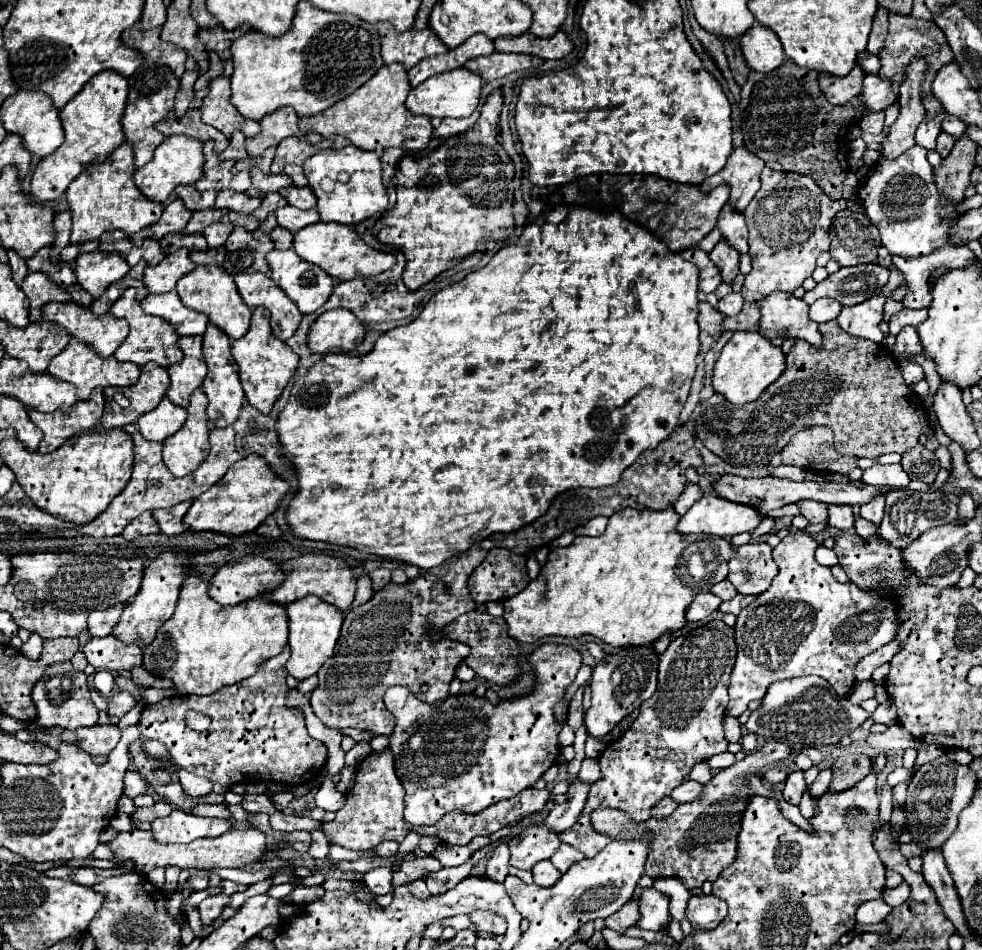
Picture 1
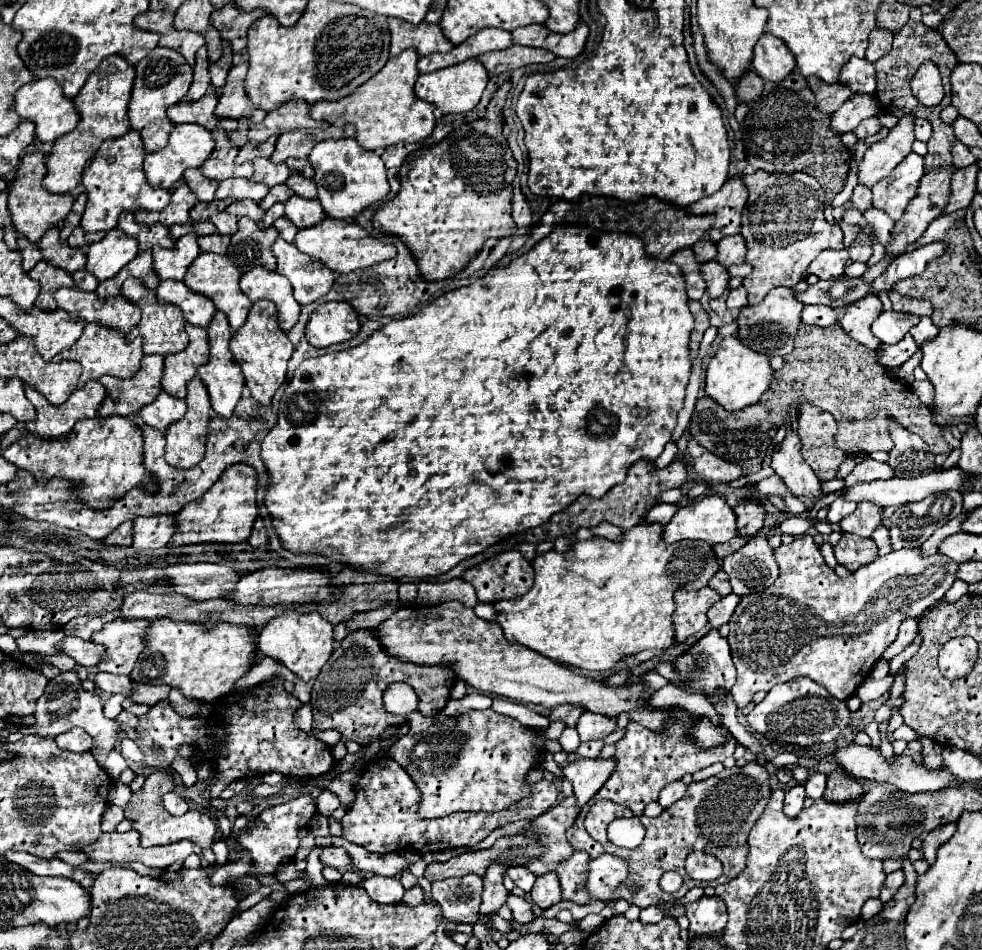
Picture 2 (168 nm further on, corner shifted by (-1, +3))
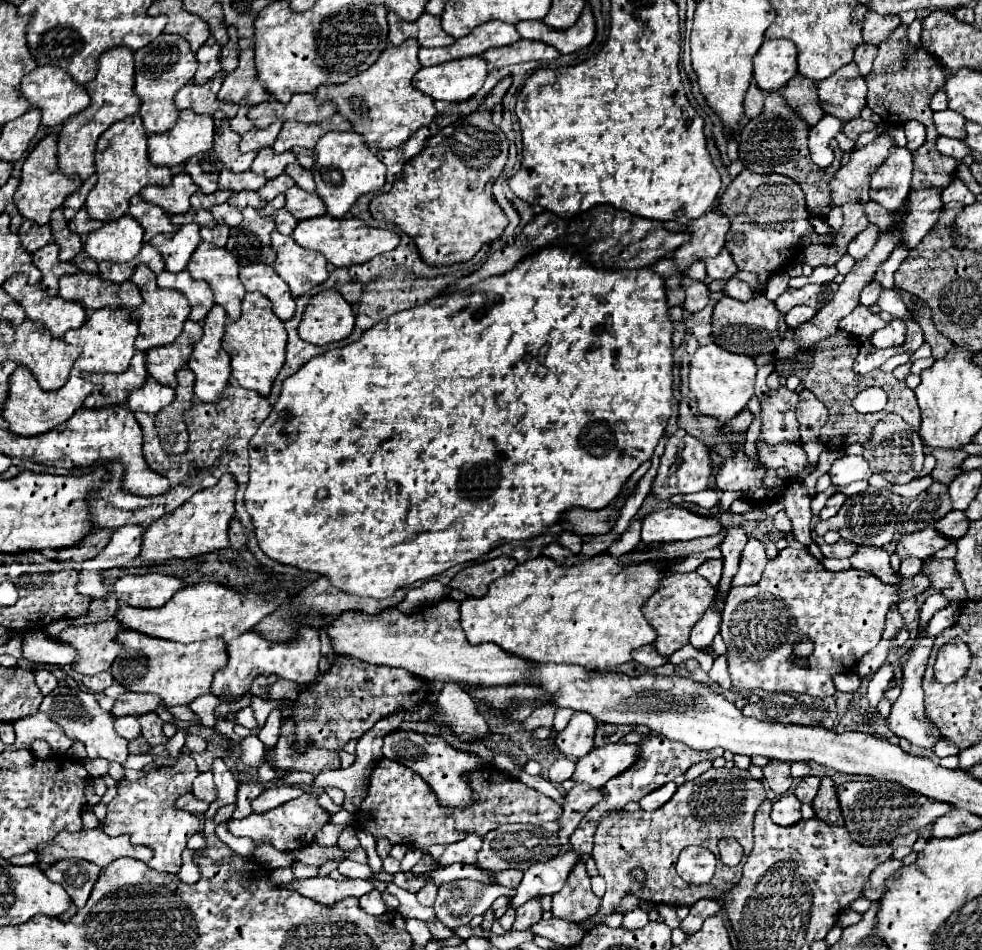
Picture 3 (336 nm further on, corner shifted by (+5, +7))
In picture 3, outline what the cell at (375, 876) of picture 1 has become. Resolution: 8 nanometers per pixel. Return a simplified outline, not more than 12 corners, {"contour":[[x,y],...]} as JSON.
{"contour":[[375,889],[359,899],[359,907],[379,917],[383,915],[385,903],[381,893]]}

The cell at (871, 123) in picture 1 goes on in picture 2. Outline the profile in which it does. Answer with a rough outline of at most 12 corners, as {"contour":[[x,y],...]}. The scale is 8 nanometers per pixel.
{"contour":[[877,117],[863,119],[853,133],[859,139],[879,133]]}

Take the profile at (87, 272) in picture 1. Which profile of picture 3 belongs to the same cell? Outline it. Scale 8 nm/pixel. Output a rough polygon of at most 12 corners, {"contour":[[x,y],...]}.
{"contour":[[131,215],[105,223],[85,241],[97,263],[131,261],[143,229]]}

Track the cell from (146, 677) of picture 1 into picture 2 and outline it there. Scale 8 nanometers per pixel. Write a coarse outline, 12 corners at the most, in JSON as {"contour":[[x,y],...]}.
{"contour":[[133,683],[135,703],[155,705],[169,695],[169,685]]}

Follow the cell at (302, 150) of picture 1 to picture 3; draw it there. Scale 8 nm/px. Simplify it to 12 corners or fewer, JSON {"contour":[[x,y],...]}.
{"contour":[[339,113],[321,123],[285,121],[273,145],[313,149],[329,131],[351,131]]}

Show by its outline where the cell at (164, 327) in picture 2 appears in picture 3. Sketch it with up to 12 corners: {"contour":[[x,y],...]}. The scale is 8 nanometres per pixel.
{"contour":[[137,265],[131,281],[143,303],[135,309],[135,347],[175,341],[191,313],[187,297],[161,289],[155,273]]}

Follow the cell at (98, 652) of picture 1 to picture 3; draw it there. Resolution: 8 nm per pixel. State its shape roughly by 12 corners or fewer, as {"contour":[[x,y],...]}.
{"contour":[[41,631],[23,639],[23,659],[47,665],[69,665],[69,645],[49,641]]}

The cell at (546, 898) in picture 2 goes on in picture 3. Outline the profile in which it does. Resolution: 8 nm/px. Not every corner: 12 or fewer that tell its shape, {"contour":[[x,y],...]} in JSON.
{"contour":[[539,899],[527,901],[517,909],[513,931],[527,931],[541,921]]}

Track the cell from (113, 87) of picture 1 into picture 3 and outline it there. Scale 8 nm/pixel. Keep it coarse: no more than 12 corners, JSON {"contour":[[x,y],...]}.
{"contour":[[133,51],[101,55],[91,103],[59,133],[59,169],[95,173],[97,139],[141,107]]}

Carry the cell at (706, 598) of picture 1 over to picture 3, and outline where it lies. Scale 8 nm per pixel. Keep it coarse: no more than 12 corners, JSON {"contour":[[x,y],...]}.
{"contour":[[669,575],[643,605],[657,631],[655,649],[671,655],[717,589],[701,575]]}

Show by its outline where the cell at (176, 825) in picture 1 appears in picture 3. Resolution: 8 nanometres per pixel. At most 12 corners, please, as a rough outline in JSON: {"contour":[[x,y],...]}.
{"contour":[[191,755],[121,781],[101,829],[179,873],[199,817],[175,806],[199,775]]}

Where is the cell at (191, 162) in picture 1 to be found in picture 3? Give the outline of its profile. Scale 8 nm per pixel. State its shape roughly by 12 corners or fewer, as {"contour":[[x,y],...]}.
{"contour":[[185,109],[149,135],[153,165],[175,167],[209,151],[213,115]]}

